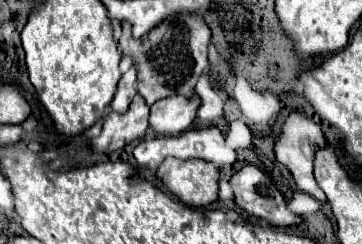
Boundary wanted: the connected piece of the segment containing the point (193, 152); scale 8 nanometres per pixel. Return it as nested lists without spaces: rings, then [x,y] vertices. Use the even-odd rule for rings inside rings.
[[[193,127],[193,129],[183,131],[181,135],[175,135],[175,137],[151,137],[151,139],[143,139],[133,149],[133,155],[135,155],[135,161],[139,163],[139,167],[143,167],[143,169],[147,169],[149,163],[161,163],[167,157],[177,157],[177,159],[203,159],[203,161],[215,163],[217,167],[233,165],[237,161],[235,149],[231,149],[227,145],[223,131],[217,129],[217,127]]]

